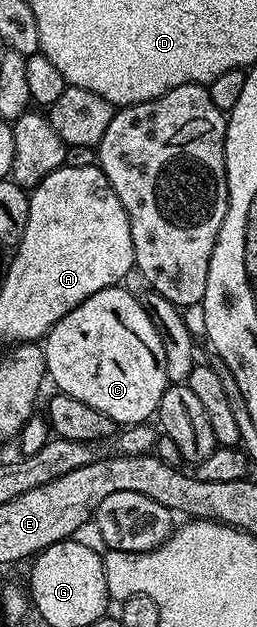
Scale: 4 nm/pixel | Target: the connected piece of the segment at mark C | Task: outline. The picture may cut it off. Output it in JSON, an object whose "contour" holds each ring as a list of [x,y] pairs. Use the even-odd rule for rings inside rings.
{"contour":[[[116,285],[93,293],[77,309],[65,313],[61,321],[51,326],[41,346],[47,366],[47,379],[55,382],[54,390],[77,401],[85,401],[97,413],[105,413],[117,425],[147,423],[158,412],[161,397],[167,392],[169,380],[165,369],[165,349],[161,337],[149,321],[149,313],[141,309],[138,298],[126,291],[126,286]]]}

